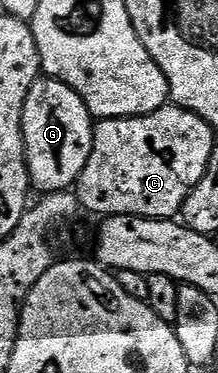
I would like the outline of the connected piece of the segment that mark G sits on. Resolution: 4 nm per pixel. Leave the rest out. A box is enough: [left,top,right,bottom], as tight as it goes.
[23,77,94,192]

